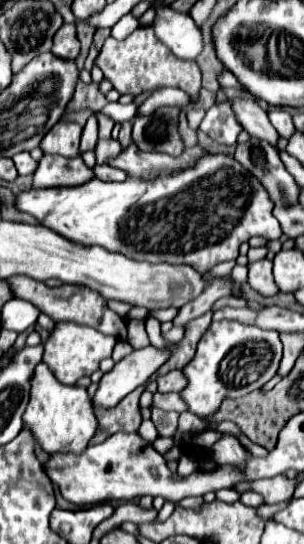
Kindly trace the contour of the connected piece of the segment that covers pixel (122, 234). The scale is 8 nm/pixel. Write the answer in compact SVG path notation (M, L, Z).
M204 153L188 169L160 171L150 179L103 182L94 177L80 187L24 191L16 197L16 207L70 241L100 245L150 263L188 263L202 273L220 261L236 259L240 243L254 235L268 241L282 235L264 185L234 157L222 153Z

